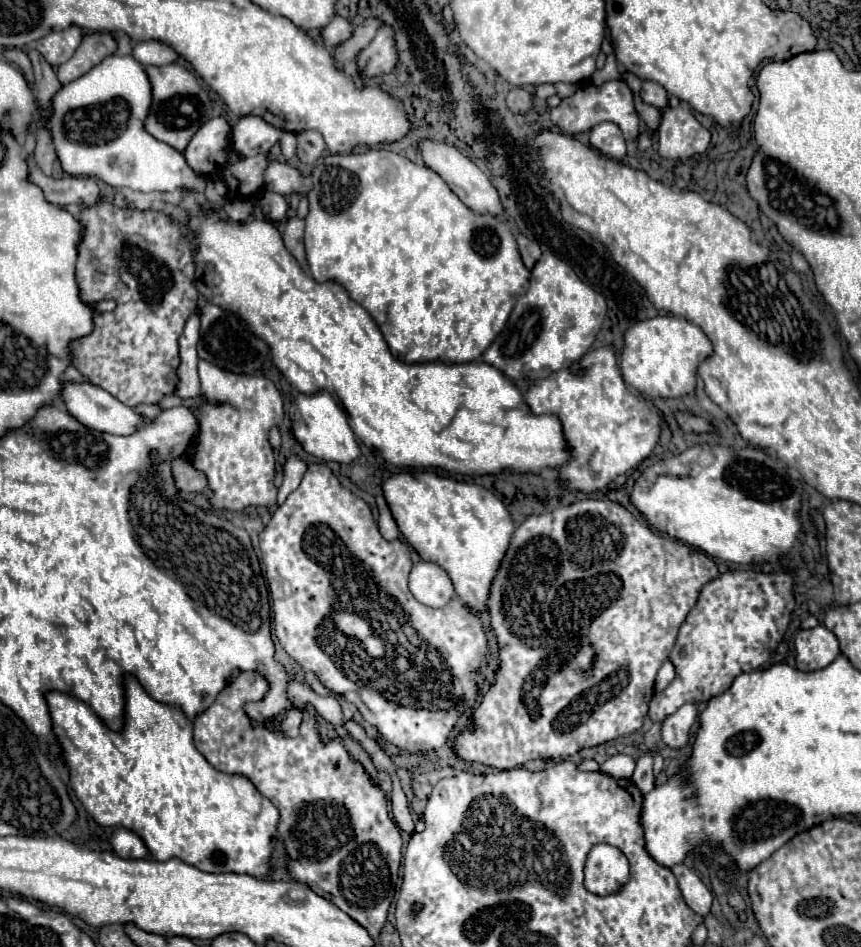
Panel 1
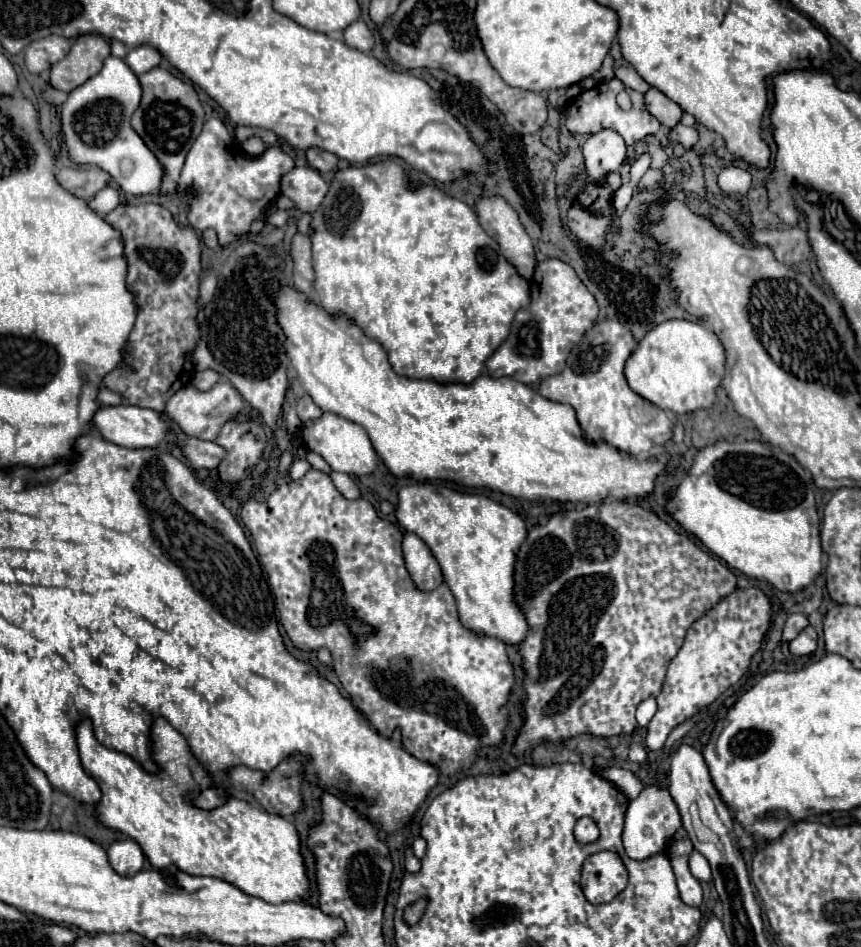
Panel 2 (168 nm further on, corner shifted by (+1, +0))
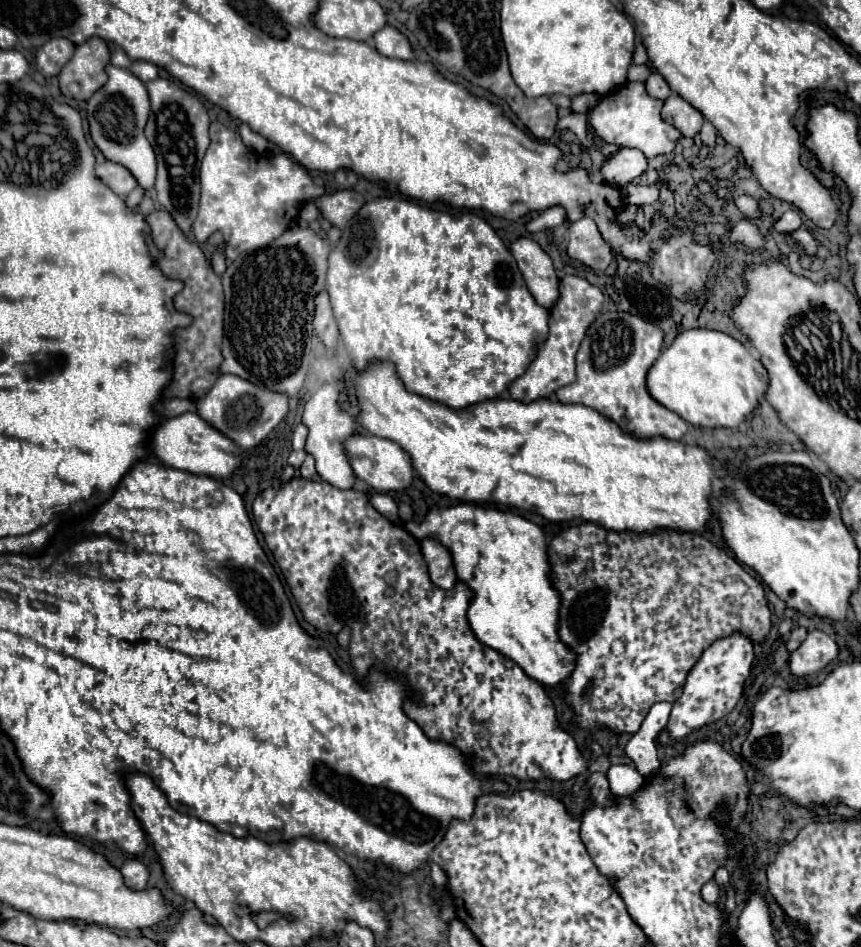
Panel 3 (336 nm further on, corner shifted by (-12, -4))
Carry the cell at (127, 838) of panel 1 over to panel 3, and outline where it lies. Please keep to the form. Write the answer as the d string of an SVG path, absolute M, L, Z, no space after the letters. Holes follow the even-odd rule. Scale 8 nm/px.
M139 859L125 861L125 865L121 867L121 875L123 875L127 887L133 889L133 891L143 891L147 887L149 871L147 871L147 867Z

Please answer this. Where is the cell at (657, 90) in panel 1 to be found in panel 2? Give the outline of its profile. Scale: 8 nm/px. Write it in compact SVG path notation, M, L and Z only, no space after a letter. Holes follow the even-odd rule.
M650 87L644 93L644 105L646 109L666 127L674 127L680 121L682 109L674 101L670 101L664 93L660 93L656 87Z

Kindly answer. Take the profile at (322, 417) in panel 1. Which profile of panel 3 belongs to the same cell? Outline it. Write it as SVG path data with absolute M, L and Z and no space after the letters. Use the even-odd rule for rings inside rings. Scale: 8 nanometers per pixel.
M353 435L345 443L351 467L355 475L365 481L371 489L377 493L387 493L387 491L401 491L407 489L413 483L413 465L411 457L405 449L401 449L395 441L375 437L375 435Z

